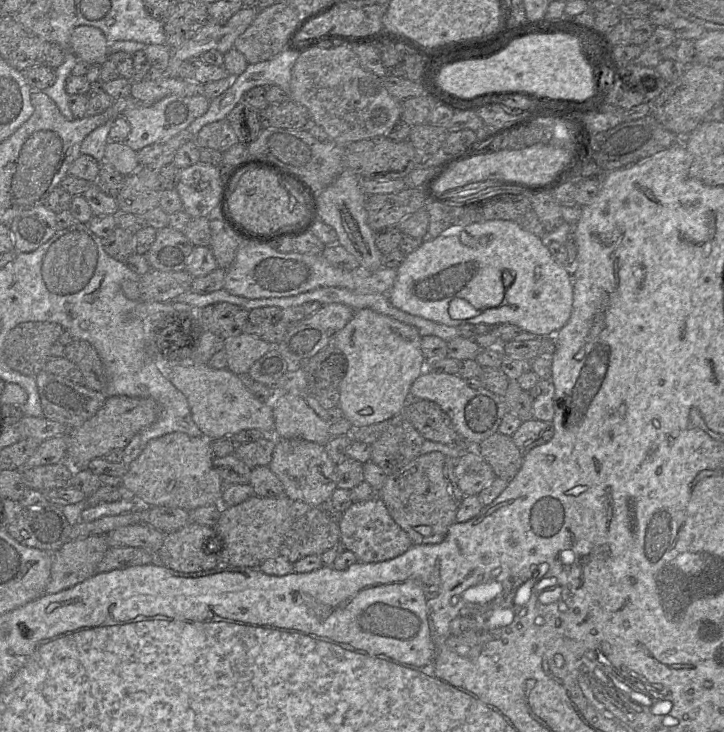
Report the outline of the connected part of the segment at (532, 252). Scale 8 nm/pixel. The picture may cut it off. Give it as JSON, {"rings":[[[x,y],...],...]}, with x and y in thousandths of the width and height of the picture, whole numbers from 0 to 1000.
{"rings":[[[675,301],[657,303],[637,311],[623,311],[595,327],[584,327],[583,333],[570,344],[559,350],[558,357],[547,367],[547,380],[541,393],[535,400],[537,413],[548,422],[564,429],[579,432],[598,440],[617,445],[633,447],[641,443],[670,443],[685,445],[706,443],[720,452],[732,454],[746,459],[764,459],[786,437],[791,415],[791,389],[789,369],[776,365],[764,354],[754,332],[738,320],[725,316],[715,306],[700,301]]]}

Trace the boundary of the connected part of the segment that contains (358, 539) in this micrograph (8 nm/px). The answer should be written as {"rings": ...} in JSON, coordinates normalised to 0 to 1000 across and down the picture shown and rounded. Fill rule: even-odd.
{"rings":[[[517,676],[514,680],[488,687],[470,702],[470,743],[475,751],[490,757],[493,768],[517,769],[546,762],[561,754],[569,740],[562,728],[540,706],[530,686]]]}

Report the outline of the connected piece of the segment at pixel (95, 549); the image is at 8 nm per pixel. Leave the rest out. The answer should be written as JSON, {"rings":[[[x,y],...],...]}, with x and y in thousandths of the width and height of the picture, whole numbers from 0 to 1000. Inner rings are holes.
{"rings":[[[127,731],[108,738],[97,738],[81,751],[72,755],[72,773],[68,795],[62,809],[73,811],[104,801],[124,790],[131,783],[135,770],[151,750],[145,731]]]}

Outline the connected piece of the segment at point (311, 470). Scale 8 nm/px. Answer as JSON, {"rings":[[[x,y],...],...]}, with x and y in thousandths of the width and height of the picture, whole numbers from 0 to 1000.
{"rings":[[[381,600],[370,635],[388,657],[392,676],[401,684],[416,684],[431,693],[443,691],[456,683],[465,667],[463,637],[448,608],[419,600]]]}

